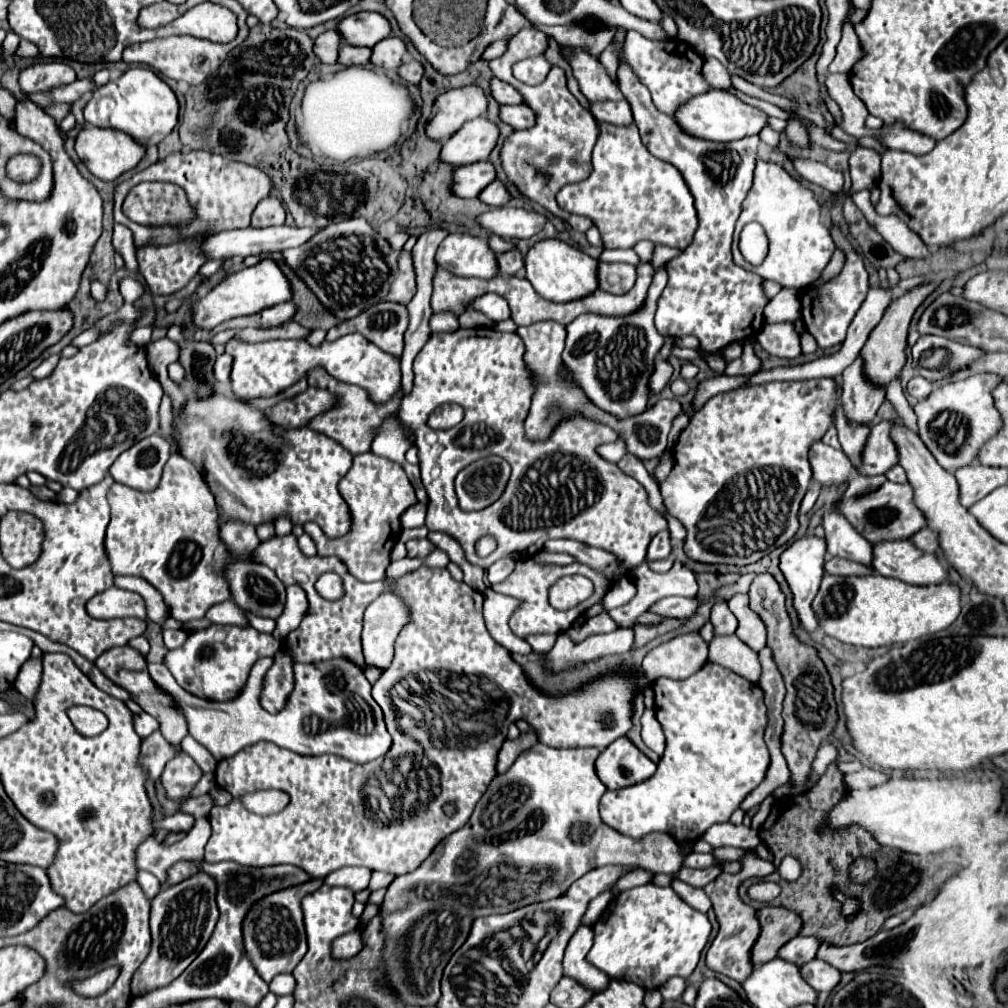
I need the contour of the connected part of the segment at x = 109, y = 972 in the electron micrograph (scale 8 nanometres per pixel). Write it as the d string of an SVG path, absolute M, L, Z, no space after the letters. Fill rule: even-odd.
M110 966L110 968L104 968L84 980L74 980L71 986L80 996L96 997L106 992L116 982L118 976L120 976L120 968Z

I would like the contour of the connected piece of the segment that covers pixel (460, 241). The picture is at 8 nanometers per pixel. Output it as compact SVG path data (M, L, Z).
M448 234L436 252L436 264L464 278L492 280L500 274L488 240L470 234Z

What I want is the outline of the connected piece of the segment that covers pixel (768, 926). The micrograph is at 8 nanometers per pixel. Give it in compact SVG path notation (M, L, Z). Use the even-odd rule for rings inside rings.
M766 906L756 912L756 918L760 922L760 936L756 944L752 946L752 964L760 966L772 958L776 958L776 952L786 940L794 938L802 926L796 912L790 912L786 908L774 908Z

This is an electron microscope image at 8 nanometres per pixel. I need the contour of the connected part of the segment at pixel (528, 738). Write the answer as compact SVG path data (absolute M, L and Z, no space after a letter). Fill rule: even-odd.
M528 732L526 736L518 736L516 740L506 740L506 742L502 744L500 752L498 752L496 772L498 772L498 774L506 772L506 770L514 764L514 760L518 758L518 754L524 752L526 748L530 748L530 746L536 744L536 742L538 742L538 738L534 736L534 732Z

